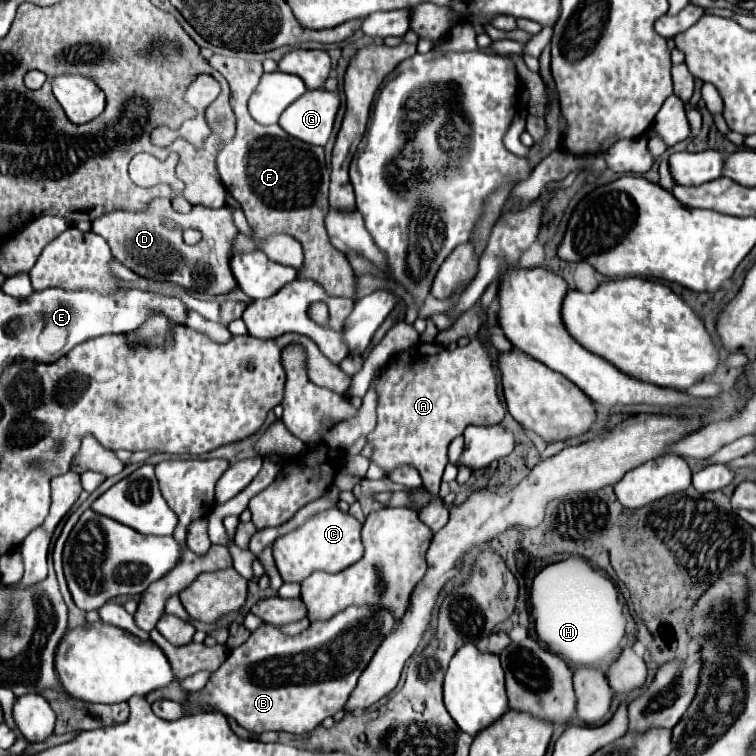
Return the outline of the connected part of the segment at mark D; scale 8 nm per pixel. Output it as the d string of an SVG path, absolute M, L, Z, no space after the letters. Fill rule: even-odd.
M155 198L145 212L127 212L127 210L113 210L111 214L103 214L99 220L91 222L91 230L107 240L111 246L111 254L115 260L125 264L129 270L143 278L151 280L169 280L201 294L227 294L231 292L237 282L229 270L231 258L231 242L237 234L233 224L231 210L223 208L205 208L193 206L191 212L179 214L173 212L171 202L167 198ZM163 218L171 218L179 228L171 230L163 224ZM185 228L195 228L203 234L201 242L189 246L183 242Z

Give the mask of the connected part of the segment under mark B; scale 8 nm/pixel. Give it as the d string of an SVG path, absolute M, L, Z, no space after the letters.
M349 606L327 622L311 622L309 628L295 636L285 634L277 626L261 624L255 632L251 632L247 642L229 652L219 670L211 674L207 686L201 692L193 692L189 700L197 706L199 712L215 708L225 716L235 718L245 730L255 734L269 730L291 732L299 736L307 734L317 728L325 716L333 716L335 712L343 710L349 694L357 686L361 672L367 668L379 644L393 628L395 616L389 610L379 610L379 606Z

